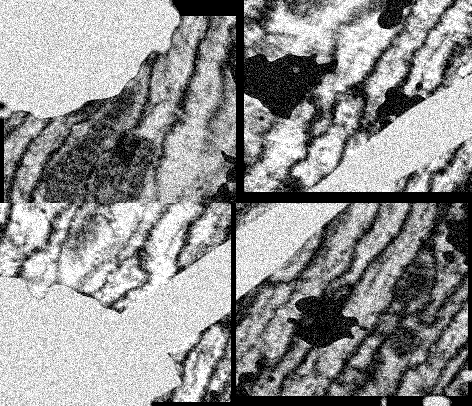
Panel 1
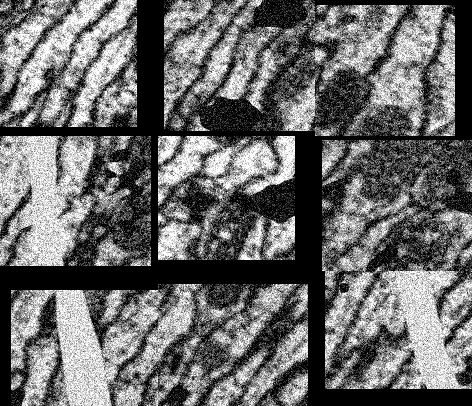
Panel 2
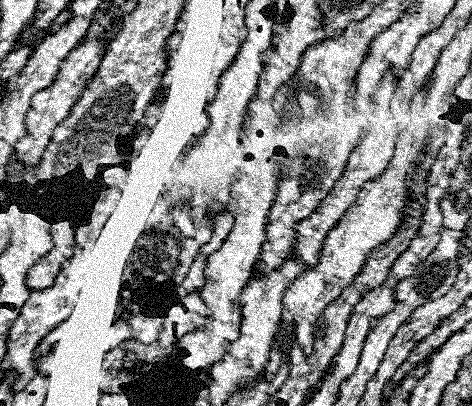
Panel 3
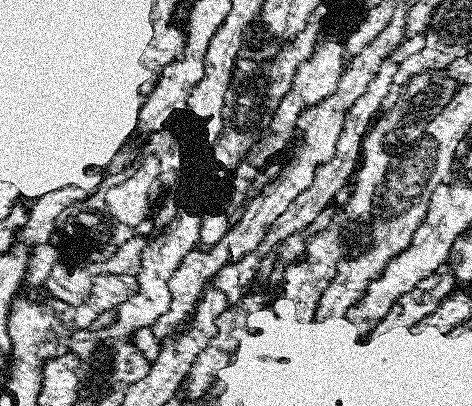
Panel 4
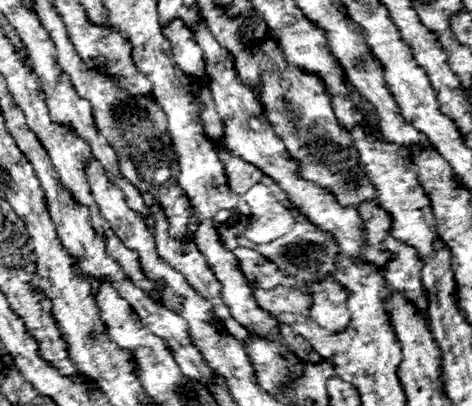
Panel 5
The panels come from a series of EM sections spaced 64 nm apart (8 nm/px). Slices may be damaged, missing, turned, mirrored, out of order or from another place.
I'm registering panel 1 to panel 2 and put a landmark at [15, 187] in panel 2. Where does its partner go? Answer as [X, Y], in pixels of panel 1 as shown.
[196, 24]

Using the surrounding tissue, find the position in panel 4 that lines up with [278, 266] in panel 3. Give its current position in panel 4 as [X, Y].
[205, 263]

